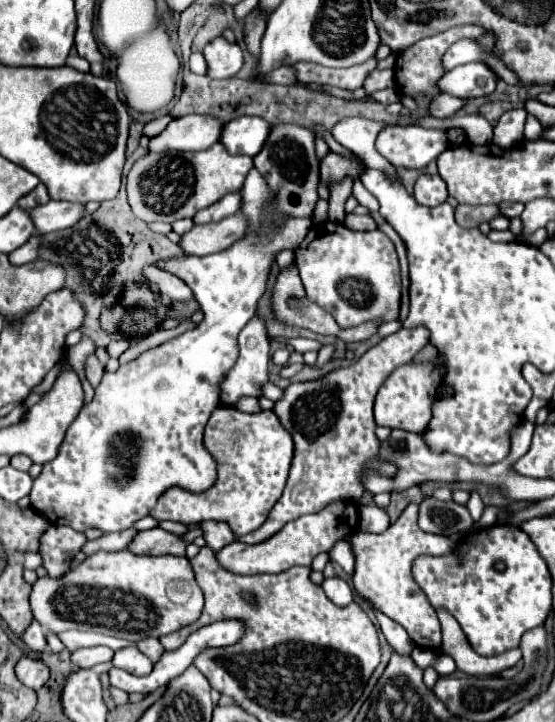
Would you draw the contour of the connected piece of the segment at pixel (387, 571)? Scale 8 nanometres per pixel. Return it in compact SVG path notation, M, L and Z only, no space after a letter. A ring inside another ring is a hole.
M409 503L401 517L381 535L373 533L361 533L355 531L345 539L351 545L351 551L355 555L355 573L353 573L353 585L369 603L373 603L379 611L383 611L387 617L397 621L405 627L409 637L415 641L415 645L425 649L437 649L441 645L441 629L436 610L431 607L425 595L421 595L419 585L411 577L411 563L417 555L445 555L451 553L455 543L451 543L447 537L425 533L417 527L419 506Z

